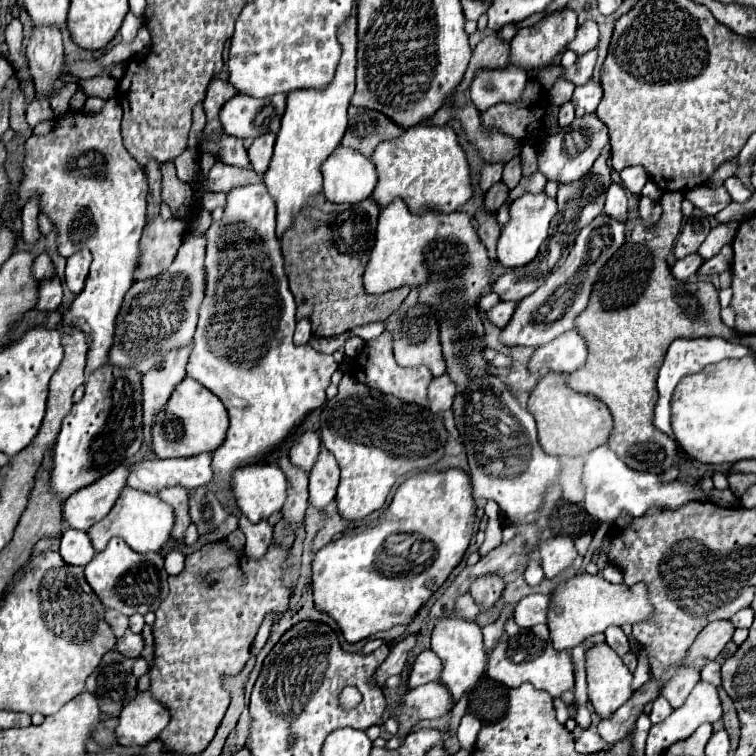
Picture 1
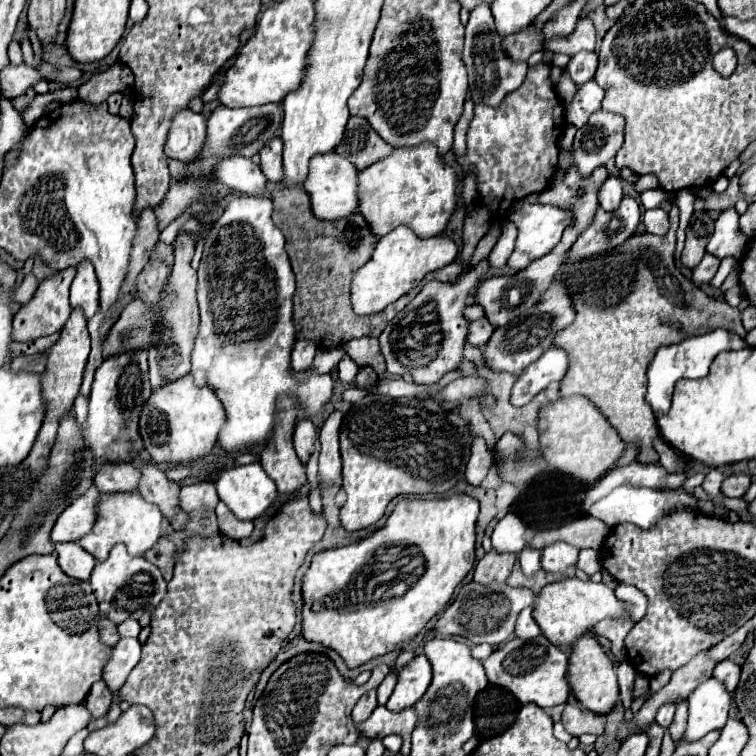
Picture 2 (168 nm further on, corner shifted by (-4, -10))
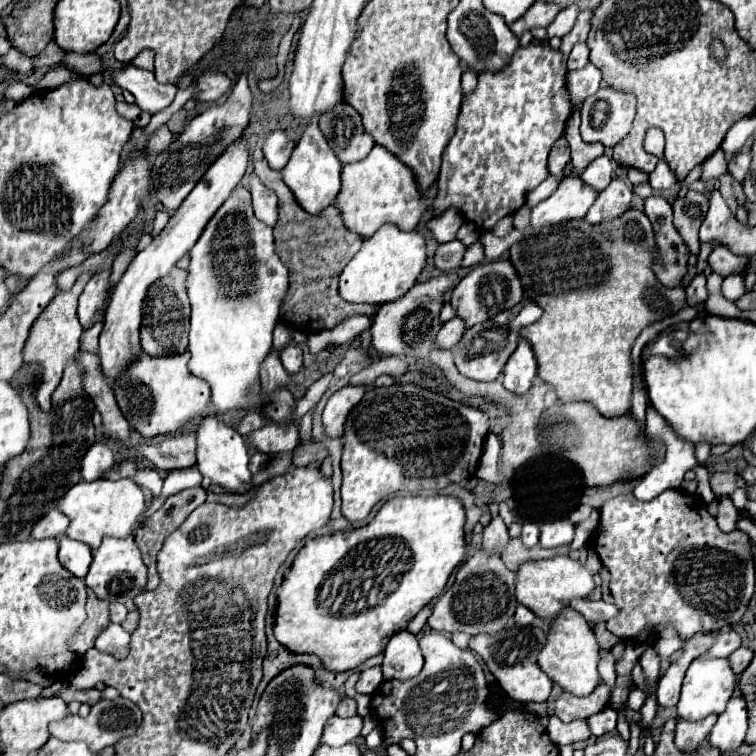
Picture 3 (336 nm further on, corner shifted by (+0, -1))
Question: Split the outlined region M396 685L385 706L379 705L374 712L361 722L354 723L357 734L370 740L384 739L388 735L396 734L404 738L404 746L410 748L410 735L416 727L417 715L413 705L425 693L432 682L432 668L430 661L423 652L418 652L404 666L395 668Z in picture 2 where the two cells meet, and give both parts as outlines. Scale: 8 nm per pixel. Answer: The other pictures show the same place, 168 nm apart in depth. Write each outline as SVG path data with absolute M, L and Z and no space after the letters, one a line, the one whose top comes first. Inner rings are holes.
M418 652L404 666L395 668L396 685L386 702L385 708L391 712L402 712L413 707L432 682L430 661L423 652Z
M379 705L374 712L361 722L354 723L357 734L370 740L384 739L396 734L404 738L404 746L410 748L410 735L416 727L417 715L413 707L402 712L391 712Z

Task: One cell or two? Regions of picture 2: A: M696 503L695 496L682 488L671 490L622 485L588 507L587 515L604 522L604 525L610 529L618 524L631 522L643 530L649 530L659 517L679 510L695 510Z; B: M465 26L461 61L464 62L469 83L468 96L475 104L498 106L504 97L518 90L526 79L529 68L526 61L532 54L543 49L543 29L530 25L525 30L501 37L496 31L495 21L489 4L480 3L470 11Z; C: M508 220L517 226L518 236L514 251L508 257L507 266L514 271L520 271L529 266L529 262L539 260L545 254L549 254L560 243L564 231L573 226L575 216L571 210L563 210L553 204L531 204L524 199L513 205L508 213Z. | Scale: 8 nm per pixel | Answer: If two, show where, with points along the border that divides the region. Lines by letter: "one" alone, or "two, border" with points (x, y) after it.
A: one
B: two, border (503, 37), (501, 44), (503, 49), (514, 60), (525, 61)
C: one

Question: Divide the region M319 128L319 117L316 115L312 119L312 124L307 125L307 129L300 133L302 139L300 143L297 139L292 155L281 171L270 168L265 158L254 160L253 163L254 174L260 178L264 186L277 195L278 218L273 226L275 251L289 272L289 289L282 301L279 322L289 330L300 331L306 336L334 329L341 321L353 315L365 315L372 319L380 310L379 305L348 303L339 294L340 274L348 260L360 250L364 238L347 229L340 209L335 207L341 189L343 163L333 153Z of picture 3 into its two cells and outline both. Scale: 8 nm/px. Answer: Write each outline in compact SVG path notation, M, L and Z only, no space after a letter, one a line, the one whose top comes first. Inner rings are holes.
M316 115L312 119L312 124L307 125L307 129L300 133L299 136L302 136L300 143L297 139L288 163L281 170L284 183L292 190L302 209L311 215L320 214L329 205L336 204L343 169L343 163L333 153L328 140L324 138L319 128L319 117Z
M265 158L254 160L253 164L254 174L260 178L264 186L277 195L278 218L275 226L273 226L275 251L289 272L289 289L282 301L279 322L283 323L291 331L300 331L309 336L313 333L320 333L320 331L334 329L341 321L345 321L345 319L353 315L365 315L365 317L374 318L377 311L380 310L379 305L348 303L339 294L340 274L345 265L348 264L348 260L352 259L360 250L364 238L347 229L342 219L342 213L335 205L329 205L320 214L315 215L304 211L296 201L292 190L284 183L281 171L270 168Z

